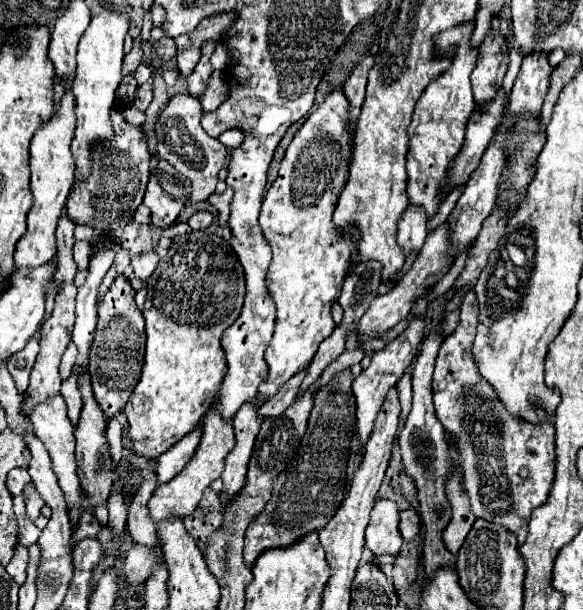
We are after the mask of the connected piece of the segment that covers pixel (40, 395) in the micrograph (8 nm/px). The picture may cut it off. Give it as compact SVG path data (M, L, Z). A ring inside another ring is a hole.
M65 283L63 289L55 297L55 309L53 309L51 317L41 323L41 329L39 329L41 351L39 351L37 361L33 365L29 387L27 387L25 395L23 395L23 415L25 415L25 419L31 417L31 407L35 407L35 405L51 399L51 395L59 393L59 383L61 383L59 363L61 363L63 351L71 343L71 327L75 323L75 295L77 295L77 287L73 283Z

